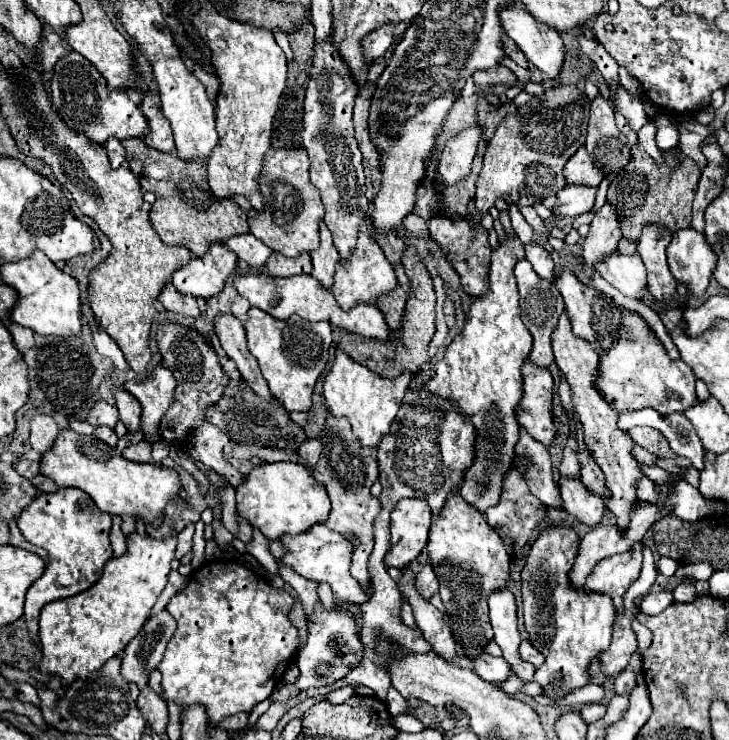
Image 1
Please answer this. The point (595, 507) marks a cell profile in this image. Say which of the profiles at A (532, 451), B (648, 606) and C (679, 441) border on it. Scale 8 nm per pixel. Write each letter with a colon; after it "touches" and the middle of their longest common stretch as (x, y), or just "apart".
A: touches (559, 494)
B: apart
C: apart

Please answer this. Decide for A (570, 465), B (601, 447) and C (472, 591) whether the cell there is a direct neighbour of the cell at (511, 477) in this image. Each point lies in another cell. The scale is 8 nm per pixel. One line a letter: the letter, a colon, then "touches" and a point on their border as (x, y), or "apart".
A: apart
B: apart
C: touches (498, 535)

